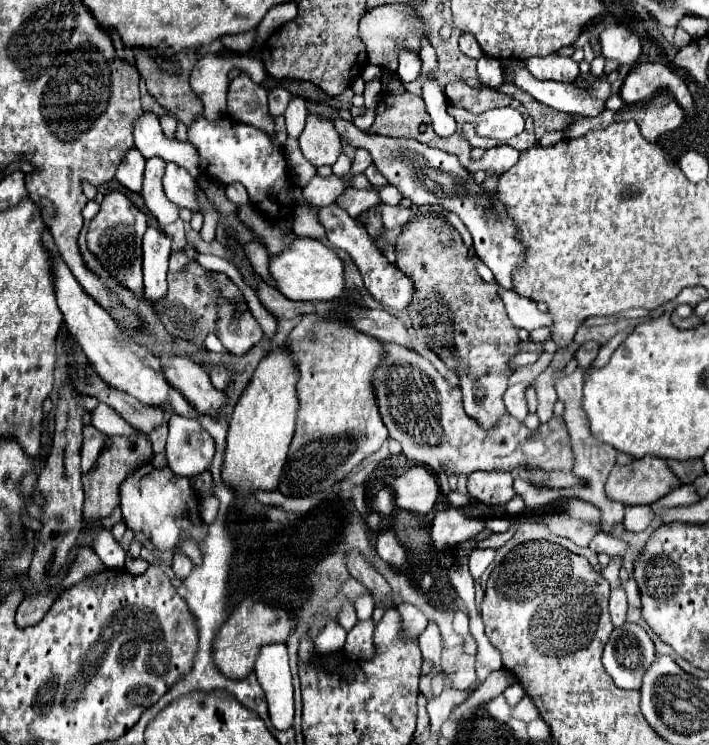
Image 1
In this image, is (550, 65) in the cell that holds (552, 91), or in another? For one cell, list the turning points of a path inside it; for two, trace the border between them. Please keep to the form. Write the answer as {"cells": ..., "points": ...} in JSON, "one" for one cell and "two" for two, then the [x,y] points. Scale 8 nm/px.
{"cells":"two","points":[[521,60],[526,71],[529,71],[539,80],[575,82]]}

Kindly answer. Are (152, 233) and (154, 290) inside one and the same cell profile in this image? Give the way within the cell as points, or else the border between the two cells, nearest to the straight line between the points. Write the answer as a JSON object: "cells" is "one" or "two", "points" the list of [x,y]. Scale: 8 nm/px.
{"cells":"one","points":[[148,250]]}

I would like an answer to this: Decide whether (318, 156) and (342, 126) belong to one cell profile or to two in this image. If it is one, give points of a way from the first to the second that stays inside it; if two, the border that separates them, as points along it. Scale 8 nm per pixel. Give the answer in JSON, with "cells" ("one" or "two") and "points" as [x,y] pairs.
{"cells":"two","points":[[308,113],[314,114],[318,117],[325,117],[332,121],[332,123],[335,125],[335,128],[337,129],[337,132],[342,136],[342,139]]}

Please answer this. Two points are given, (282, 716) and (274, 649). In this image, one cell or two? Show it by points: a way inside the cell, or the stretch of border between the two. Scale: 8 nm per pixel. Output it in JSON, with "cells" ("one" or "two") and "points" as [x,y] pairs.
{"cells":"one","points":[[280,683]]}

